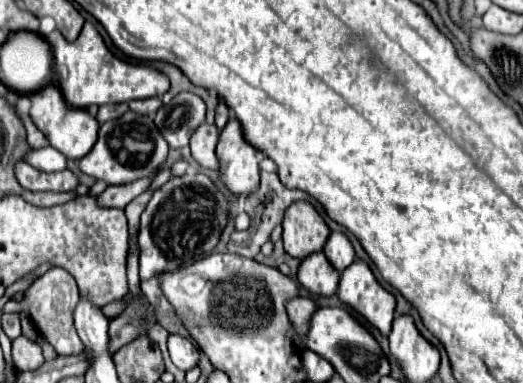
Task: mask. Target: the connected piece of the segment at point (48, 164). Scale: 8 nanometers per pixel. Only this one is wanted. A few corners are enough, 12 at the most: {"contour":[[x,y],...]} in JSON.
{"contour":[[51,146],[23,160],[43,172],[65,170],[67,158]]}

